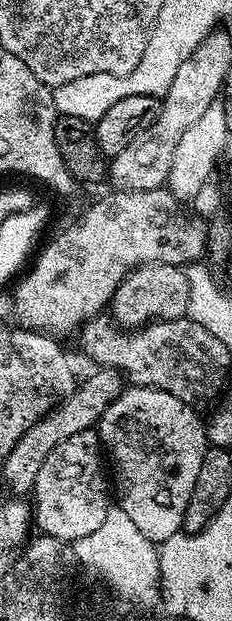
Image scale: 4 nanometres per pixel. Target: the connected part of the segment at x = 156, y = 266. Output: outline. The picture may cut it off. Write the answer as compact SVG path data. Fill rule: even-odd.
M164 262L143 263L123 277L122 284L115 289L109 308L115 321L124 328L146 326L148 322L184 317L189 308L189 280L186 269Z

